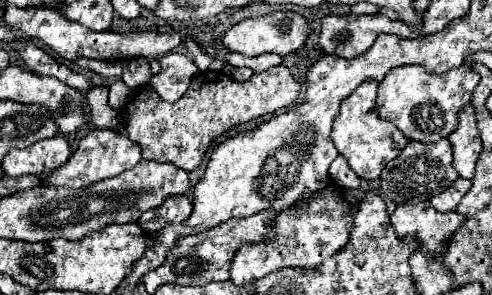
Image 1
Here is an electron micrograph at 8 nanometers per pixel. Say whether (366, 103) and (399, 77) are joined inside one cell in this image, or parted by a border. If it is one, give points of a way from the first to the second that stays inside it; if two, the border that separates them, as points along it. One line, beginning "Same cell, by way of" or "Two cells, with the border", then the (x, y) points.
Two cells, with the border (379, 83), (376, 96), (378, 114), (384, 120), (395, 124), (409, 141)

